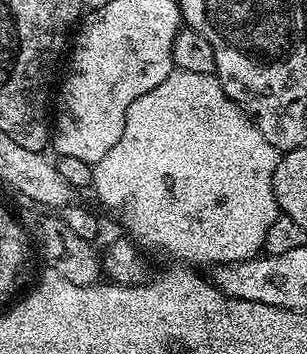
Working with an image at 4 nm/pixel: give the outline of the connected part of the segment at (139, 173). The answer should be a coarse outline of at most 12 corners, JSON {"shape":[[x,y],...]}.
{"shape":[[215,74],[138,96],[91,189],[141,247],[263,251],[281,151]]}

